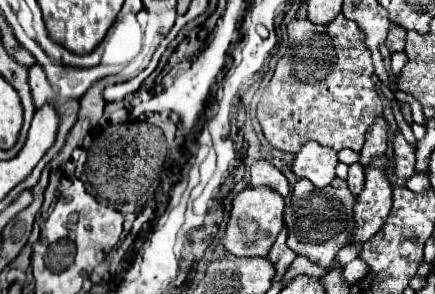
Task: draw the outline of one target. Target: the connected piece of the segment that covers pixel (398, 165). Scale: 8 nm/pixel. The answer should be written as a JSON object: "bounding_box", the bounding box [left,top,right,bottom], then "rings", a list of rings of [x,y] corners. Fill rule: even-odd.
{"bounding_box":[393,134,415,178],"rings":[[[397,134],[393,140],[393,150],[395,150],[395,172],[401,178],[409,178],[415,174],[415,148],[401,136]]]}

